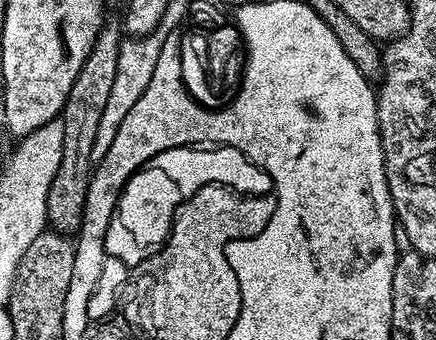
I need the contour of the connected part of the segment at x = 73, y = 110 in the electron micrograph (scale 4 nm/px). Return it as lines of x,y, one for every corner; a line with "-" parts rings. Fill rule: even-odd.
104,23
97,34
97,42
93,42
93,50
89,58
85,58
85,66
81,66
81,74
77,74
77,82
73,82
73,90
69,90
69,98
65,98
65,106
61,113
65,130
61,141
61,166
57,166
57,174
53,174
53,186
49,186
47,199
48,225
59,233
78,233
83,221
85,194
89,190
93,171
91,151
93,142
97,142
97,125
101,122
101,114
105,111
109,94
113,90
120,43
120,25

